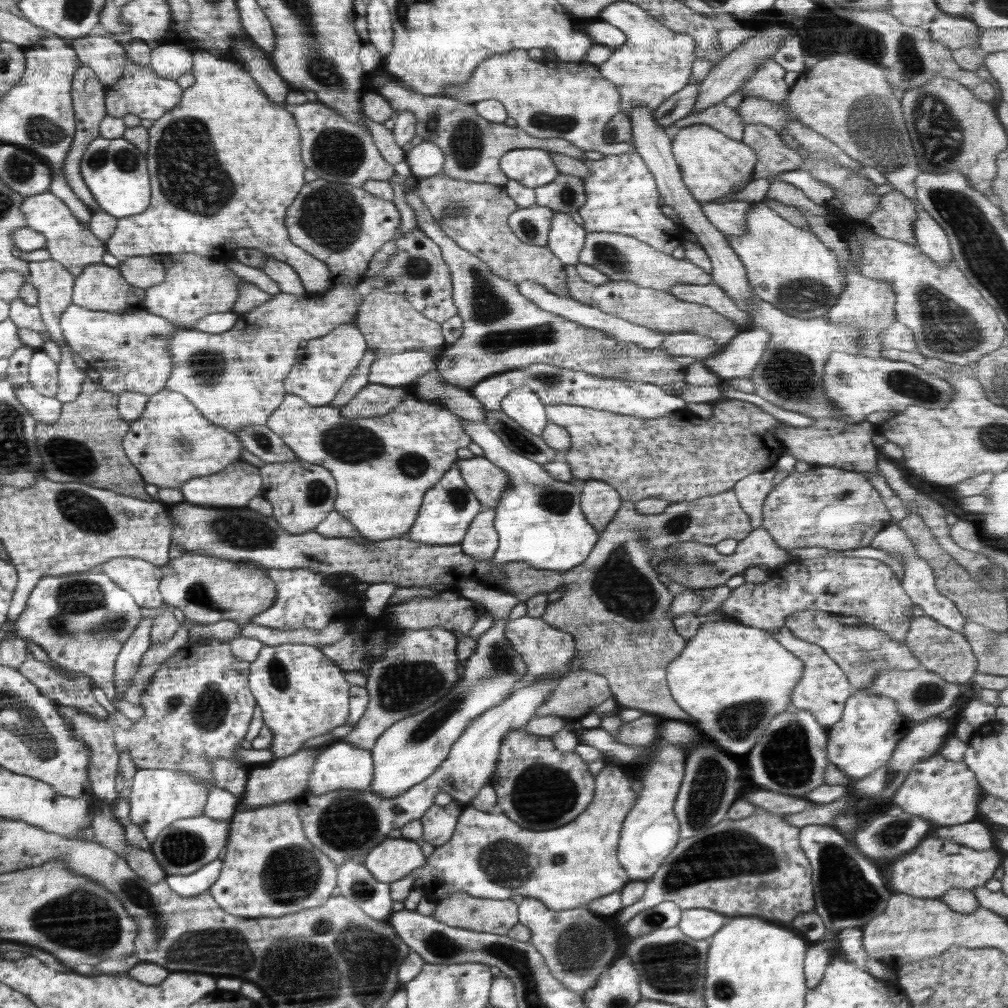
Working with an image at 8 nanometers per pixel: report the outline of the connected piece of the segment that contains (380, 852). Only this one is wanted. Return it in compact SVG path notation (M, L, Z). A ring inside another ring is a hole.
M388 837L361 860L378 882L391 883L424 865L426 859L420 841Z

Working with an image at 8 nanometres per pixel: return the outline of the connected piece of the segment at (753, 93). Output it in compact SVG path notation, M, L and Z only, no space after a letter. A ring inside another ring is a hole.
M764 59L758 69L740 87L740 94L746 98L762 98L772 104L784 104L791 86L784 81L786 70L774 59Z

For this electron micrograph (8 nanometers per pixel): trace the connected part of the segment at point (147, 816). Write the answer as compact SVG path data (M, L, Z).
M136 770L129 800L130 821L153 843L164 828L182 818L203 815L210 788L196 782L186 772L176 770Z

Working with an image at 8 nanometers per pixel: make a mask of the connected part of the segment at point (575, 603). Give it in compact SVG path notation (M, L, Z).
M732 489L720 494L696 498L690 502L670 503L664 512L650 516L638 514L636 502L623 501L614 518L602 531L602 535L594 544L584 564L572 570L560 572L537 569L524 561L510 561L502 565L502 574L504 574L506 590L522 603L532 596L549 595L556 592L560 586L564 586L562 596L547 604L541 619L562 632L572 634L575 642L575 656L582 658L582 669L606 678L617 705L625 709L636 709L644 711L645 714L660 716L664 720L686 721L690 717L676 705L672 698L665 680L665 671L668 664L678 658L687 642L674 629L672 613L668 611L674 596L660 581L660 576L650 563L652 547L664 547L678 541L715 545L728 538L742 542L750 531L752 531L750 516L742 510Z

